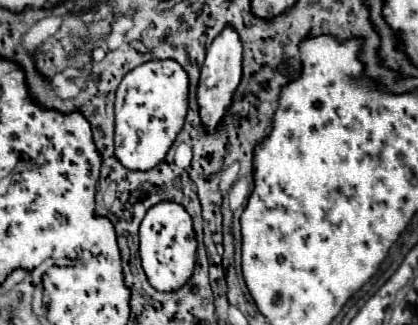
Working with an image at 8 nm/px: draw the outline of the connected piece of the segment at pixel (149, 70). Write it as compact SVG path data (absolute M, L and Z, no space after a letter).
M173 59L147 61L123 77L115 97L115 157L121 165L133 171L149 171L165 159L185 123L187 89L187 73Z

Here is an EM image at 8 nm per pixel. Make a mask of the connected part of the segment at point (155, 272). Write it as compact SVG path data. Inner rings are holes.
M153 205L139 227L139 255L149 283L157 291L177 291L189 281L197 261L197 239L193 219L183 205Z

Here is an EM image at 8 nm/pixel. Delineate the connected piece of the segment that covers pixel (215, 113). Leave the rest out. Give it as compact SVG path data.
M225 27L211 47L207 49L207 59L201 67L201 79L197 89L197 105L201 115L201 125L207 133L215 133L225 119L225 113L229 111L229 105L233 103L233 93L241 83L241 41L233 27Z

